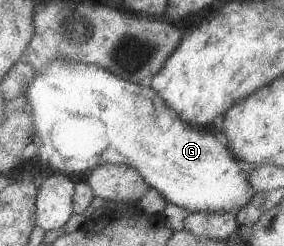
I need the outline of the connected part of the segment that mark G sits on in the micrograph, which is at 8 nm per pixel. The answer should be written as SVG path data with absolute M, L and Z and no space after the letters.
M55 60L45 72L34 77L27 97L34 119L32 141L41 143L37 163L47 165L47 171L73 178L79 173L103 164L126 165L137 170L147 185L155 188L169 204L191 212L233 212L244 207L254 196L248 173L239 167L239 160L228 146L221 144L204 129L190 126L163 103L152 87L142 86L116 76L93 64Z

